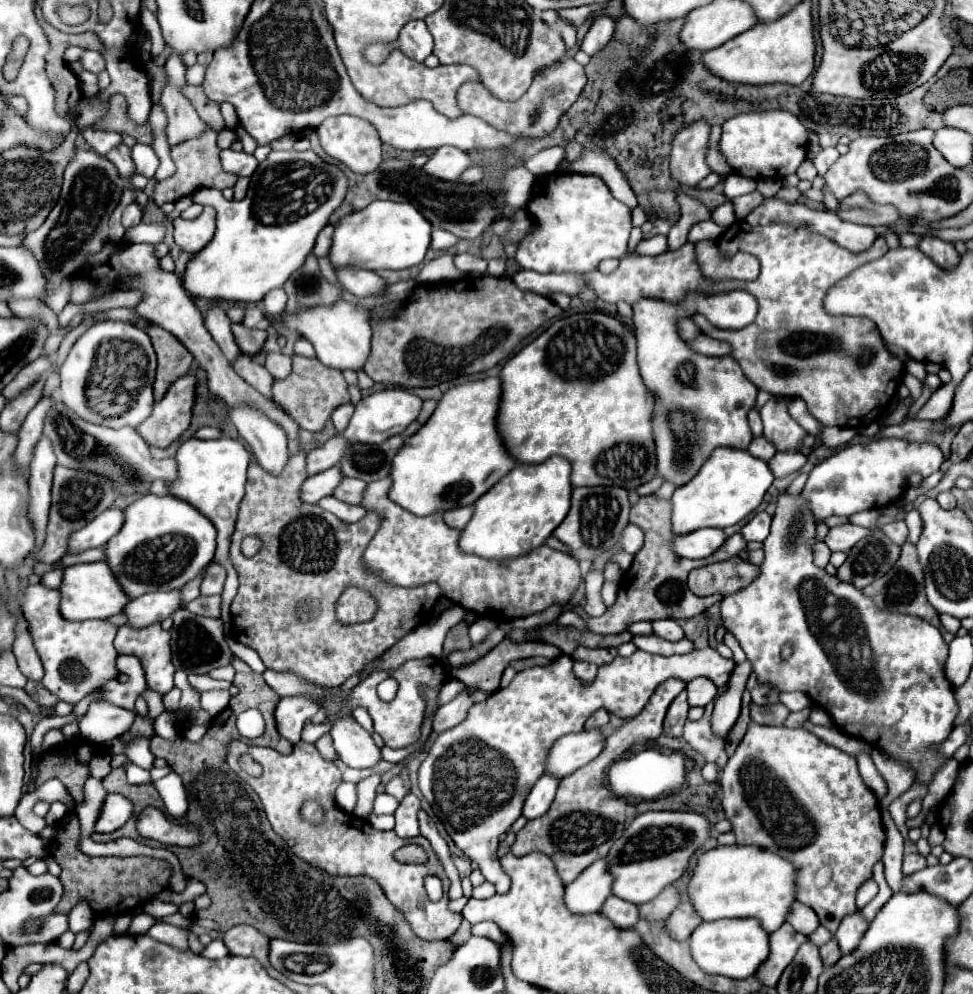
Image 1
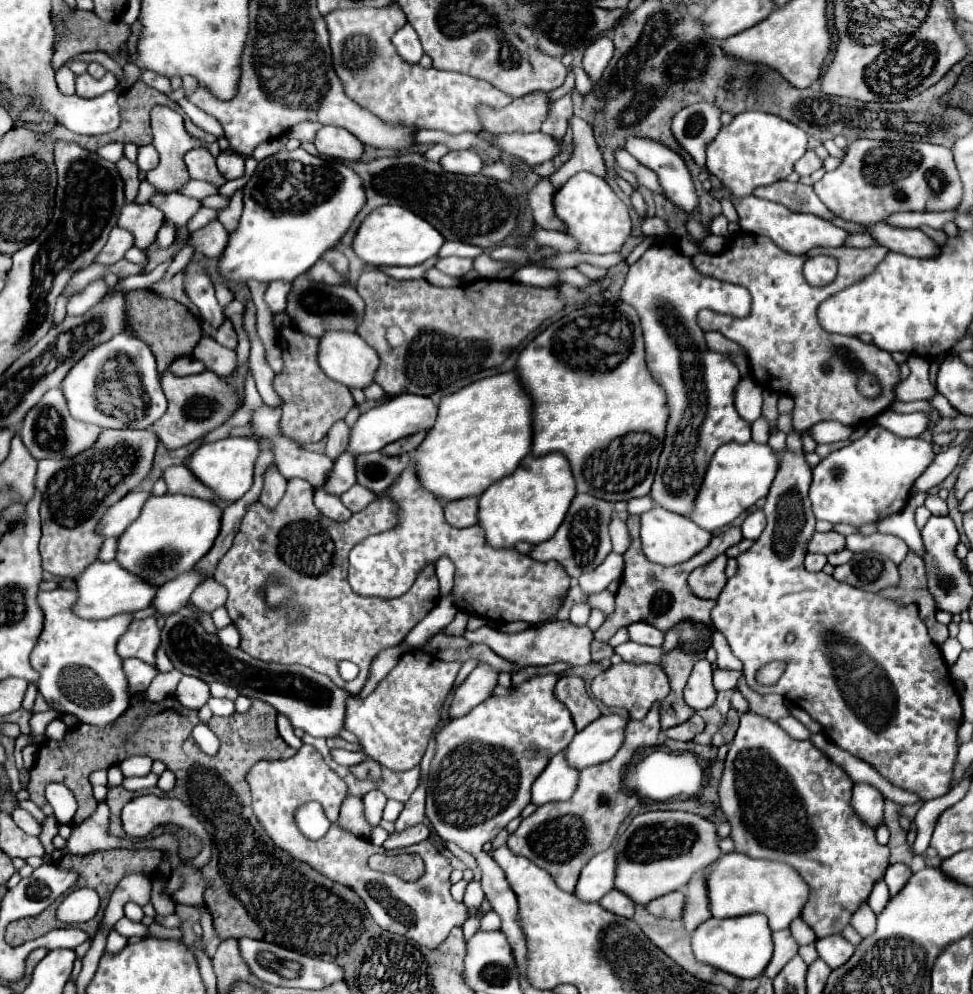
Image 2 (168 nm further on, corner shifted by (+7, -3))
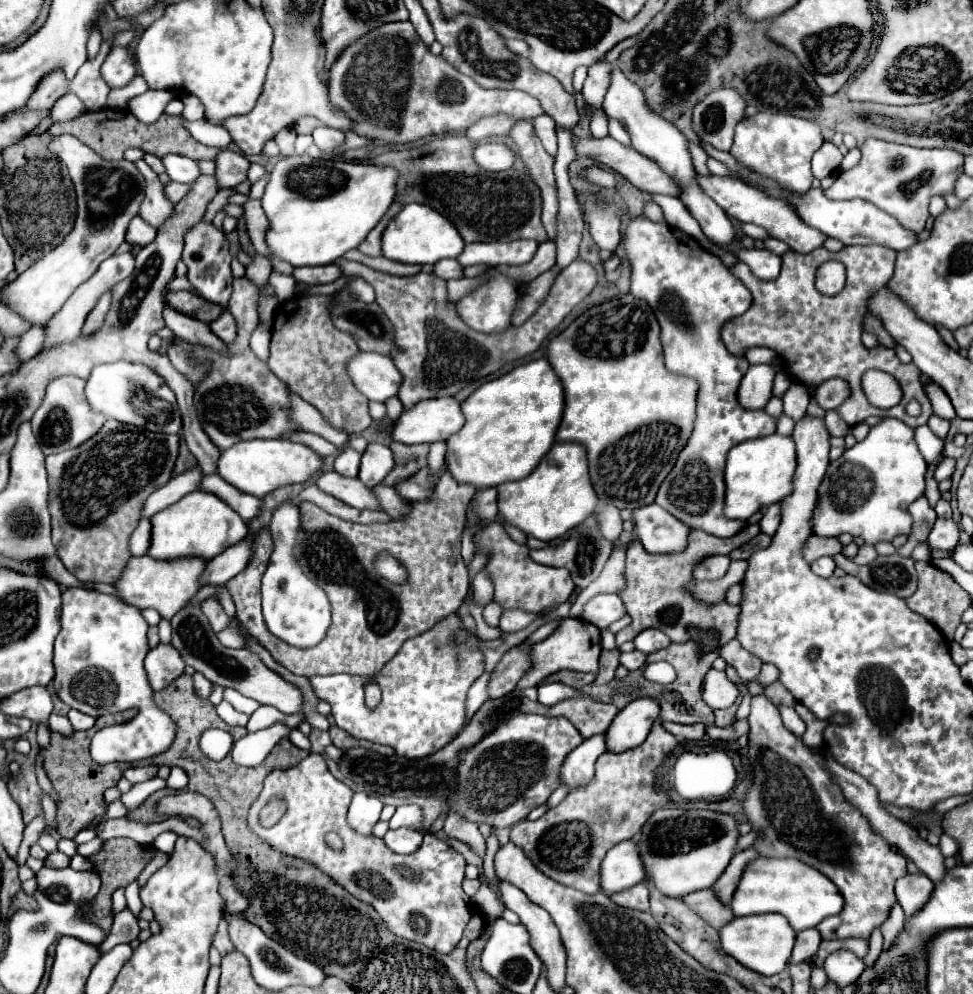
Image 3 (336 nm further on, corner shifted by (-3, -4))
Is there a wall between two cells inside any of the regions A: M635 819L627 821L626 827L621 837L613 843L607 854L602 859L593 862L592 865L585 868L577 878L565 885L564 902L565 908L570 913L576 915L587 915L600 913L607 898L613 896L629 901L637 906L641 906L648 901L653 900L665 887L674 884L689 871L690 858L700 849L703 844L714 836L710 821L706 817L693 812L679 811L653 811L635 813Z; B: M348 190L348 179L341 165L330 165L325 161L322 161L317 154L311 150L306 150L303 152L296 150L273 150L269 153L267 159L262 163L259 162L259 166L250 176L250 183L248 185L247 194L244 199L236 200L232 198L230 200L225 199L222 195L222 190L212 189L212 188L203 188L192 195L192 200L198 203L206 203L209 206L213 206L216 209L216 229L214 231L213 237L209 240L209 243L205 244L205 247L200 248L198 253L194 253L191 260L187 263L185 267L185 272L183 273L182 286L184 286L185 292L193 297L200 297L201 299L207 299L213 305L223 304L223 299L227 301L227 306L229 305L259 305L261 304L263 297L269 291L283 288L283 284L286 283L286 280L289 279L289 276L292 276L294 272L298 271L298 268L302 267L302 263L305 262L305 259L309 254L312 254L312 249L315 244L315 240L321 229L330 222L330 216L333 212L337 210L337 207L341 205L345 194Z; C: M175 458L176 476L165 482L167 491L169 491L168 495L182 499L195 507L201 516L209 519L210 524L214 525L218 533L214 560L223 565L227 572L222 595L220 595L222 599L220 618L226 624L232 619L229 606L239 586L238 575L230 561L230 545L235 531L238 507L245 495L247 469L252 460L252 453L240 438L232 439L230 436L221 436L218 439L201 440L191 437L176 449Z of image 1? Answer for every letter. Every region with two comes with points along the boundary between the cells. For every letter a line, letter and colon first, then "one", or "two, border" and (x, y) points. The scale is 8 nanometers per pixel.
A: two, border (603, 857), (605, 866), (612, 877), (612, 893)
B: one
C: one

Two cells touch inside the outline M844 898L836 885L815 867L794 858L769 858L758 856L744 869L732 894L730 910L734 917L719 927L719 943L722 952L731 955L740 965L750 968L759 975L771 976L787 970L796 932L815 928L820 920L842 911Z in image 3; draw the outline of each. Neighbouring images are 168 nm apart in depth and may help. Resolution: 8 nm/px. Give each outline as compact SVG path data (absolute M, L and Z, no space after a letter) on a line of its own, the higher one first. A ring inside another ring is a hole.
M758 856L744 869L732 894L730 910L734 916L780 913L794 932L815 928L820 920L842 911L844 898L836 885L815 867L794 858Z
M780 913L734 916L731 921L719 927L719 943L722 952L731 955L743 967L765 976L787 970L795 937L796 932L790 927L786 917Z

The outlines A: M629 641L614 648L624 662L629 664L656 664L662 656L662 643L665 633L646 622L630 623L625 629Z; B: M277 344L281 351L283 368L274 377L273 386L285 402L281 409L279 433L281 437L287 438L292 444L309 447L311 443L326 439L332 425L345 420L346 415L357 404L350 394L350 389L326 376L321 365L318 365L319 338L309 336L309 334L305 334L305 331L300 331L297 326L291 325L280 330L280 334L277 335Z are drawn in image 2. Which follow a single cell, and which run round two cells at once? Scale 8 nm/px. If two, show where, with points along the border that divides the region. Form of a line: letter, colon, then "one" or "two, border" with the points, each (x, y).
A: two, border (629, 641), (645, 644), (660, 647)
B: one

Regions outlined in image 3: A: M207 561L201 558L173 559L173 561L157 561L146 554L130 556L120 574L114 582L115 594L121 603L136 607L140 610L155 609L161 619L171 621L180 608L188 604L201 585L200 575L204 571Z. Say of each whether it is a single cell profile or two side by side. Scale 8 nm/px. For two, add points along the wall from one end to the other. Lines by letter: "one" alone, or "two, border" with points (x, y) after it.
A: one

